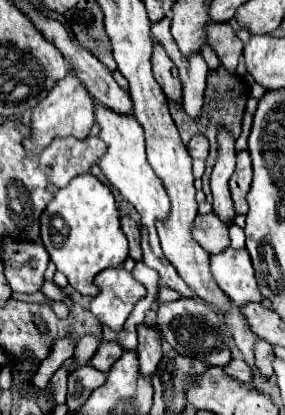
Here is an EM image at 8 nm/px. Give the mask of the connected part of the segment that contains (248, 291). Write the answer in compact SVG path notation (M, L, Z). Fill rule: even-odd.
M228 247L226 251L212 255L210 273L234 305L240 307L250 301L262 301L246 249Z

